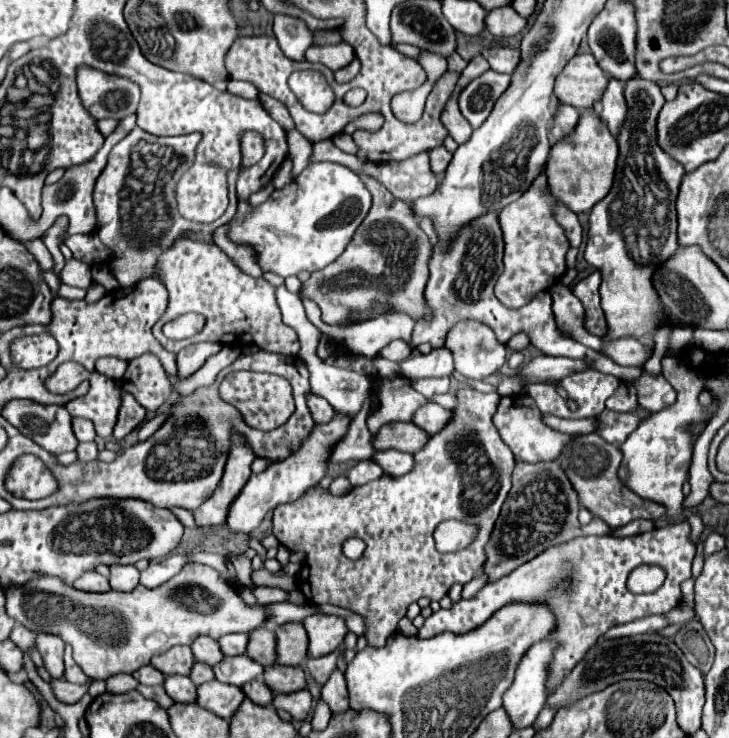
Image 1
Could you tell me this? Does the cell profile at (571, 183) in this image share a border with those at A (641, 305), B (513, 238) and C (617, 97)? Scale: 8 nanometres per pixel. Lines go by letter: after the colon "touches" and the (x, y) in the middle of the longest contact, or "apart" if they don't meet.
A: touches (613, 178)
B: touches (546, 184)
C: touches (604, 123)

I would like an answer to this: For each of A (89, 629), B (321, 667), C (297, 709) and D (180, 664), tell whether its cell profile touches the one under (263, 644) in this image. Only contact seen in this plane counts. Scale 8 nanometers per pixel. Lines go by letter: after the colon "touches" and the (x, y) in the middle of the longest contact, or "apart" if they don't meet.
A: touches (256, 627)
B: apart
C: apart
D: apart

